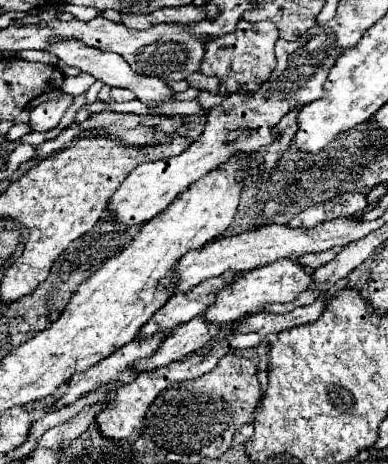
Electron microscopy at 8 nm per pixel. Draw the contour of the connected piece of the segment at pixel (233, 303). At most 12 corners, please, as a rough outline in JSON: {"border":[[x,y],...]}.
{"border":[[281,258],[237,274],[205,320],[233,324],[267,304],[293,302],[309,268]]}

